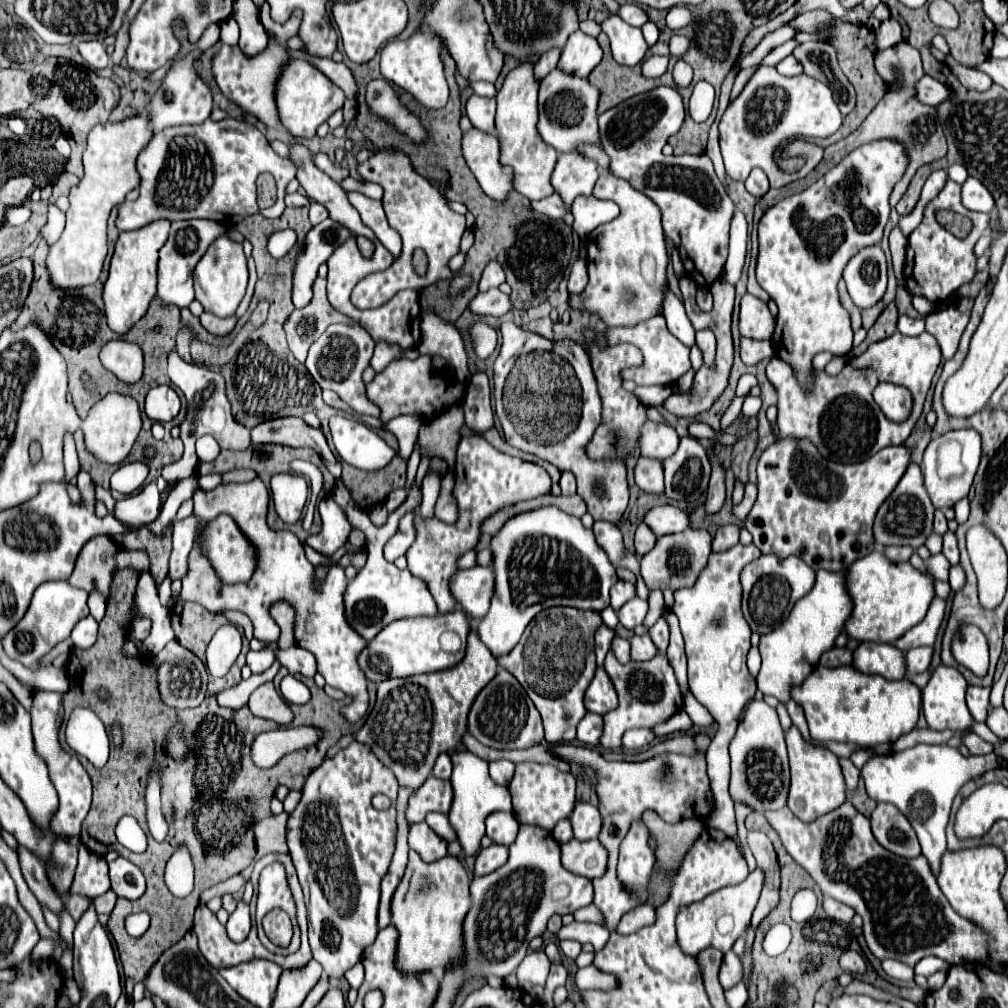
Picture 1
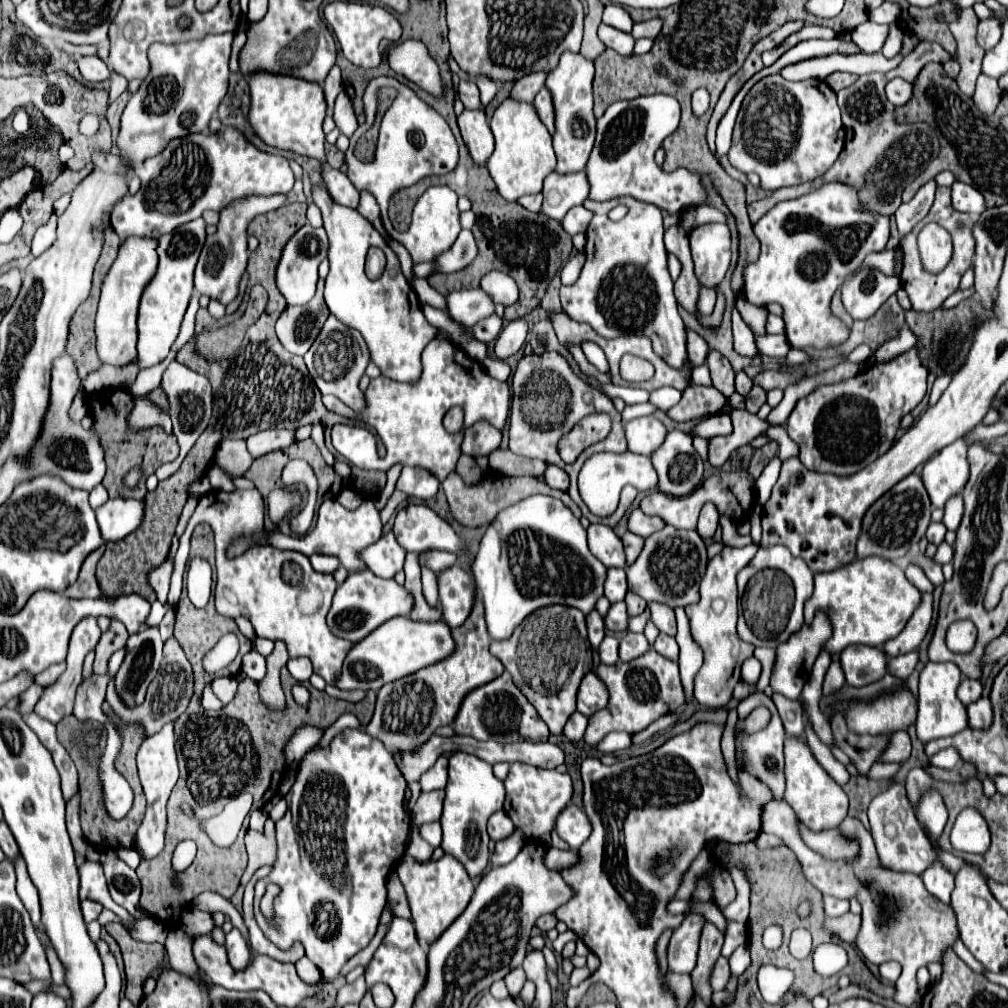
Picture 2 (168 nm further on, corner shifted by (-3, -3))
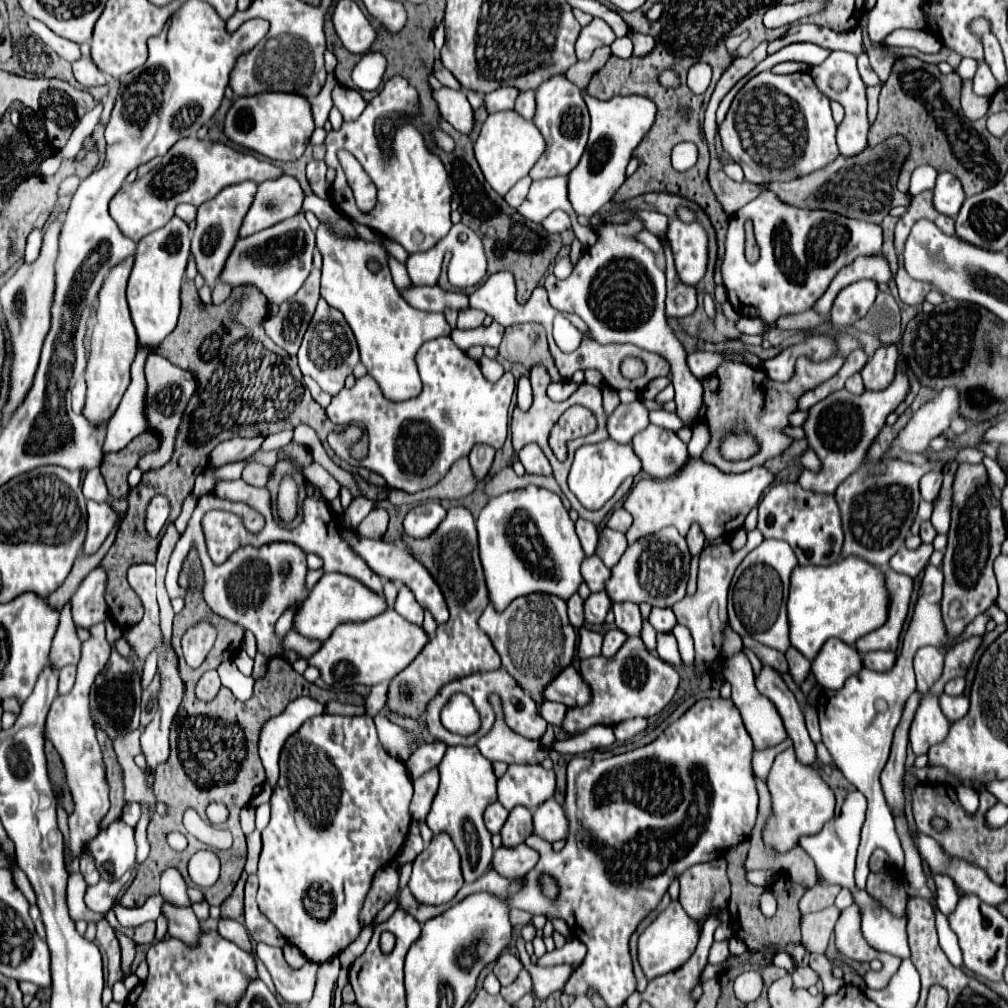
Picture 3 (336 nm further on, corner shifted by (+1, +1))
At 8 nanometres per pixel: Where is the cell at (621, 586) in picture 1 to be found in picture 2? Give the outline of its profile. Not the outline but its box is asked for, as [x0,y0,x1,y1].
[605,567,627,603]

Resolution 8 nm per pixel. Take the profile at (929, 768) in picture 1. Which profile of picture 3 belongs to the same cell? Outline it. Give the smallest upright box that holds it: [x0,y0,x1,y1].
[933,873,959,915]

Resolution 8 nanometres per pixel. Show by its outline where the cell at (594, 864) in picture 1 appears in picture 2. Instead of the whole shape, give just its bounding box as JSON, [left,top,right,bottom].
[545,847,579,871]

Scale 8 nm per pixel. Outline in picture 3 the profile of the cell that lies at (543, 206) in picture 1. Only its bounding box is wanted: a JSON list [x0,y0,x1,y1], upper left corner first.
[505,177,531,207]

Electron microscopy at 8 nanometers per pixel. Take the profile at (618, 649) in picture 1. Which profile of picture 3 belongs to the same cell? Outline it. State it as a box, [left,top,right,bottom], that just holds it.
[577,629,603,659]

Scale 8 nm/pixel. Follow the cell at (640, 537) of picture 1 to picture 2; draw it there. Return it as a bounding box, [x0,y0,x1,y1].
[621,533,643,567]

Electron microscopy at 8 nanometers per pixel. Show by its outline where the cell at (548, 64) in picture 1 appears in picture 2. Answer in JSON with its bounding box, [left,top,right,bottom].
[509,73,547,103]

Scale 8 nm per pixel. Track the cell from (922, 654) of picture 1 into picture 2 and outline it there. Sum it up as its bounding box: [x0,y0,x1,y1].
[887,653,917,679]

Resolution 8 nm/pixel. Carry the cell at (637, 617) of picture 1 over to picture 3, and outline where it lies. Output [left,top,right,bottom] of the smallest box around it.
[585,591,613,625]

